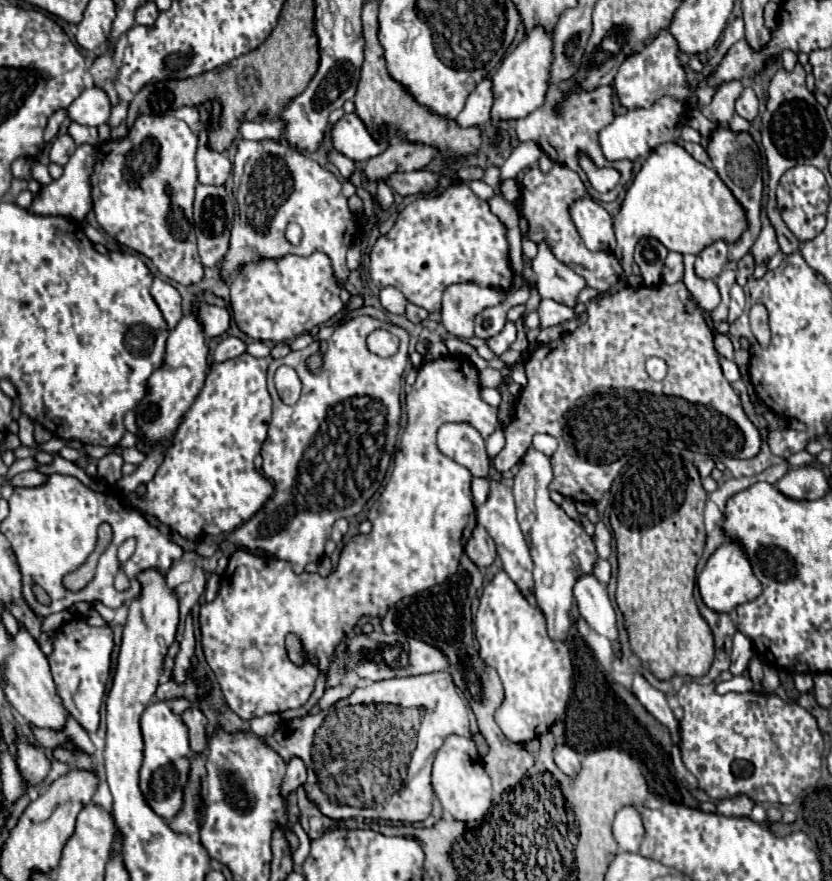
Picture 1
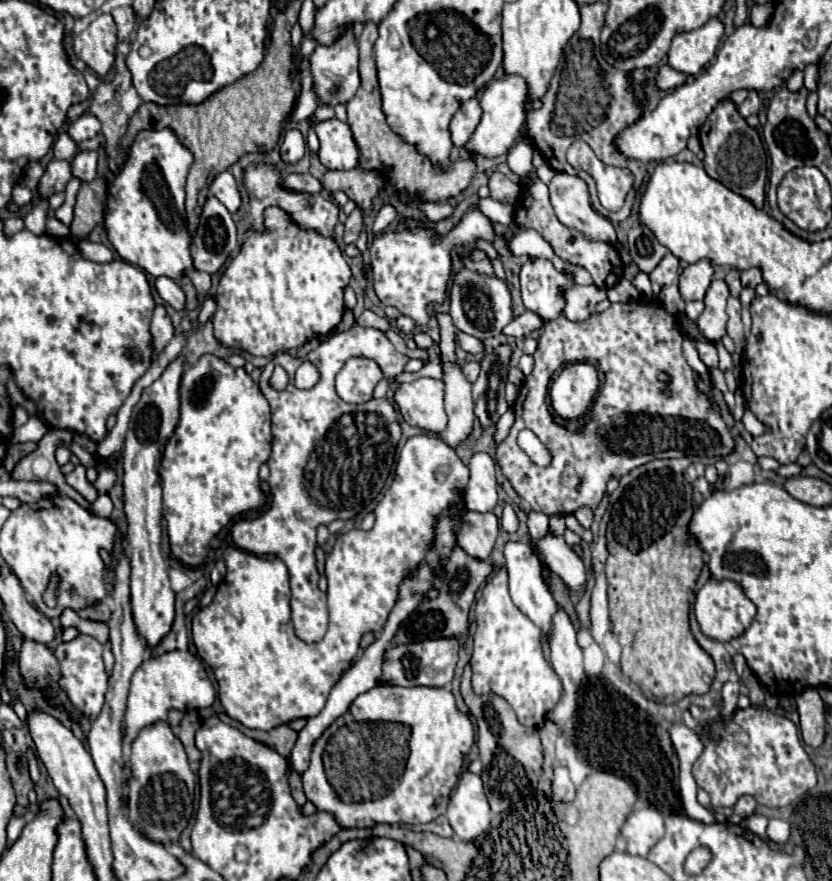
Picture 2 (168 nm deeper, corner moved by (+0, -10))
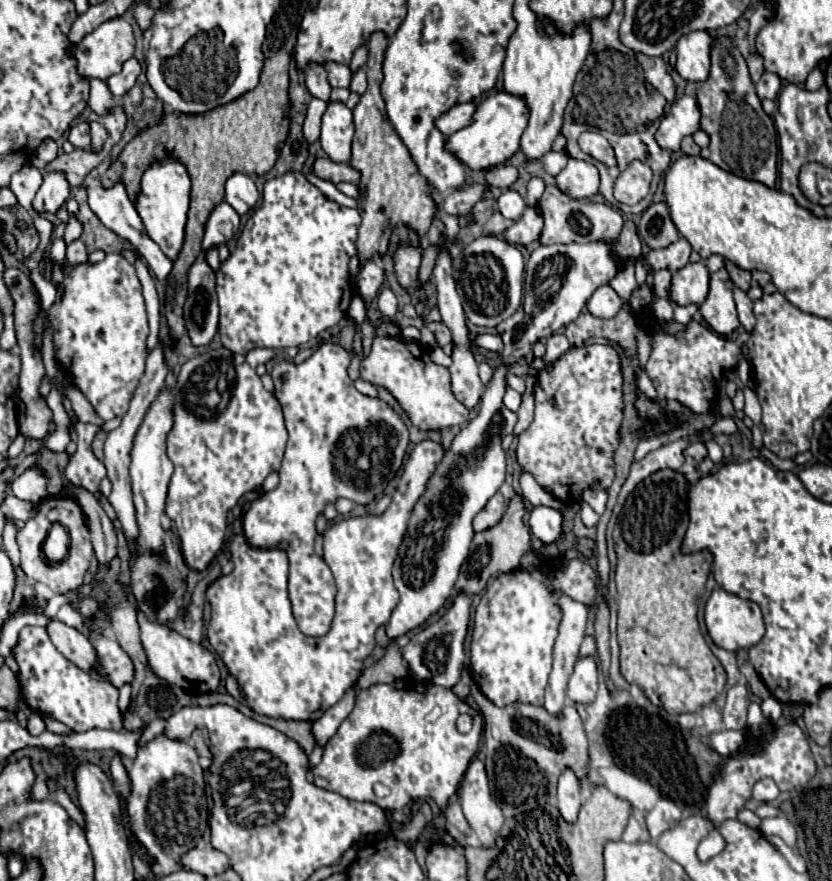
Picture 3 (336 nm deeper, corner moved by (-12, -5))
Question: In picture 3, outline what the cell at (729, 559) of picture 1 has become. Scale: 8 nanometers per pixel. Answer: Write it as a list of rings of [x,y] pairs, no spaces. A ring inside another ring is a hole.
[[[720,586],[712,590],[706,602],[706,628],[714,644],[732,652],[736,652],[738,648],[750,648],[758,644],[760,638],[764,636],[764,620],[762,620],[760,606],[754,604],[752,600],[744,600],[736,594],[730,594]]]

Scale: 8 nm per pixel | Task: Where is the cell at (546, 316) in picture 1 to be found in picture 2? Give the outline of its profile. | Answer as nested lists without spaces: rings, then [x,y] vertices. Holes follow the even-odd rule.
[[[524,311],[522,315],[514,317],[504,329],[502,333],[504,335],[512,335],[516,339],[524,339],[528,335],[532,335],[534,331],[540,331],[542,329],[542,321],[538,321],[538,315],[536,313],[530,313],[530,311]]]

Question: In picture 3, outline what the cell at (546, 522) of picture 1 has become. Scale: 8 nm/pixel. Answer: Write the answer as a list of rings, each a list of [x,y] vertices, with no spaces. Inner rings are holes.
[[[584,656],[576,660],[574,672],[568,682],[568,698],[576,704],[594,702],[598,690],[598,666],[592,656]]]

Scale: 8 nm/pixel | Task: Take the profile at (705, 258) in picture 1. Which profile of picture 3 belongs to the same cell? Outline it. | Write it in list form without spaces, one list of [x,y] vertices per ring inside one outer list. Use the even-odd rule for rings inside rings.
[[[704,262],[686,264],[672,276],[672,292],[670,300],[686,306],[686,304],[702,304],[706,300],[710,288],[710,270]]]

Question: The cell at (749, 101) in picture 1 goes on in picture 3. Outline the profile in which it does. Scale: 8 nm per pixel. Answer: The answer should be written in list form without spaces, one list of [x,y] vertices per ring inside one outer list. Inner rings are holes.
[[[764,72],[760,82],[756,84],[758,98],[760,100],[766,100],[766,98],[768,100],[776,100],[778,92],[780,92],[780,78],[776,74],[772,74],[772,72]]]

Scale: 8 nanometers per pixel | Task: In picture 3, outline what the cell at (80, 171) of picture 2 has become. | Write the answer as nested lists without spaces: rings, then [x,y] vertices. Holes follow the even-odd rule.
[[[90,122],[90,134],[92,134],[92,144],[90,144],[90,152],[100,152],[106,138],[108,138],[108,132],[106,128],[100,124],[100,122]]]

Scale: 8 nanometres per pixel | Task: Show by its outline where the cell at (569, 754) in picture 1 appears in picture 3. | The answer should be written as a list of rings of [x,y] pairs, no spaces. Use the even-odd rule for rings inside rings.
[[[566,768],[558,780],[558,808],[566,822],[574,822],[580,810],[580,780],[572,768]]]

